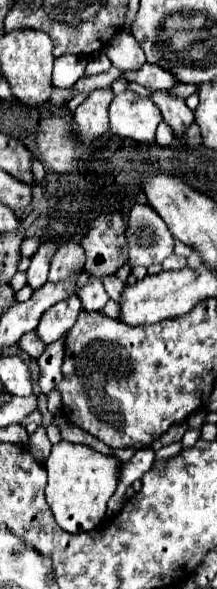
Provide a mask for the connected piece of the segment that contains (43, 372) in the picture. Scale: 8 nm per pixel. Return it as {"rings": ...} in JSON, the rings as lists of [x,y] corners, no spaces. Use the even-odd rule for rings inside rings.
{"rings":[[[64,338],[48,344],[46,352],[38,358],[40,364],[40,390],[50,394],[62,380],[62,358],[64,358]]]}

